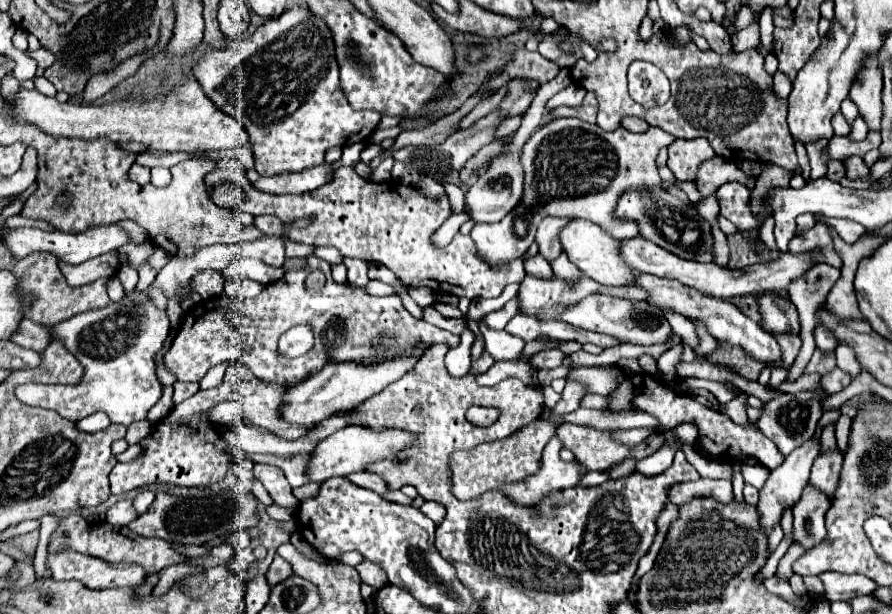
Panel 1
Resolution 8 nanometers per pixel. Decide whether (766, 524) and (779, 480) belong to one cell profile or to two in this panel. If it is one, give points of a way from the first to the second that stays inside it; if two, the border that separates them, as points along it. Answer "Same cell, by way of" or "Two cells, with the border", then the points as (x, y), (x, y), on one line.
Same cell, by way of (766, 493)

